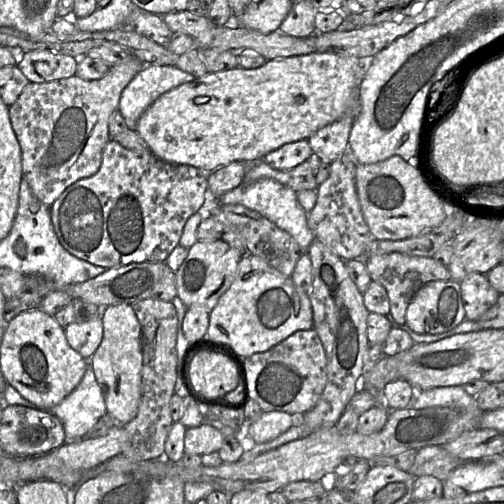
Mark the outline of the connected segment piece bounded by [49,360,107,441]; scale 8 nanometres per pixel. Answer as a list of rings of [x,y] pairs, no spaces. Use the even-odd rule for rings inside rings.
[[[89,360],[79,385],[49,411],[62,422],[66,441],[82,439],[107,413],[103,391]]]

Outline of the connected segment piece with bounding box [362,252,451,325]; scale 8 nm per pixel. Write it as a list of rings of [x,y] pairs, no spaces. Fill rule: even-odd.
[[[394,252],[362,258],[372,281],[380,283],[386,289],[390,302],[390,314],[400,325],[406,323],[408,305],[422,286],[431,281],[451,279],[449,269],[432,257],[417,257]]]

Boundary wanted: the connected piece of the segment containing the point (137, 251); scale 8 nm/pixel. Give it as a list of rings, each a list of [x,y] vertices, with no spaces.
[[[110,140],[102,153],[99,171],[69,186],[50,206],[50,218],[58,240],[70,254],[107,269],[141,262],[166,262],[179,245],[187,220],[208,207],[207,173],[189,165],[164,162],[151,151],[138,152]]]

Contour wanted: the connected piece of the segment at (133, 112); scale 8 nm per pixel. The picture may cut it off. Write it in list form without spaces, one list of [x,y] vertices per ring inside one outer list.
[[[145,65],[124,88],[119,100],[118,110],[128,129],[135,130],[140,116],[159,96],[195,79],[176,66]]]

